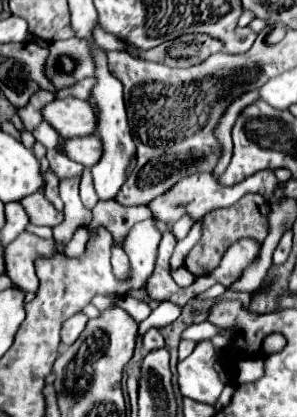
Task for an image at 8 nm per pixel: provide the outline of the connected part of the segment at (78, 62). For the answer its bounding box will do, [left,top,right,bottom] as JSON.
[46,37,94,89]

